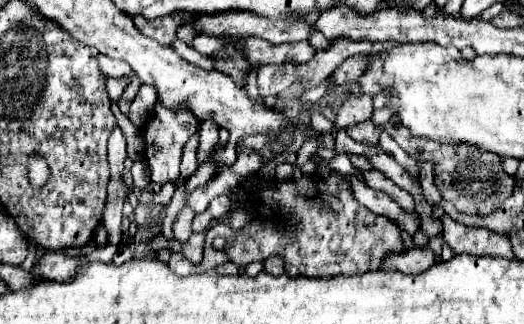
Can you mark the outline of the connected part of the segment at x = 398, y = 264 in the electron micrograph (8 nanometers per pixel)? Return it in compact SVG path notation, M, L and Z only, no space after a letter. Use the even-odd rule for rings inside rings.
M409 249L407 253L397 255L397 257L395 255L385 257L381 269L395 269L395 271L401 271L401 273L419 275L419 273L431 269L435 263L437 263L437 257L431 249L425 249L425 251Z

